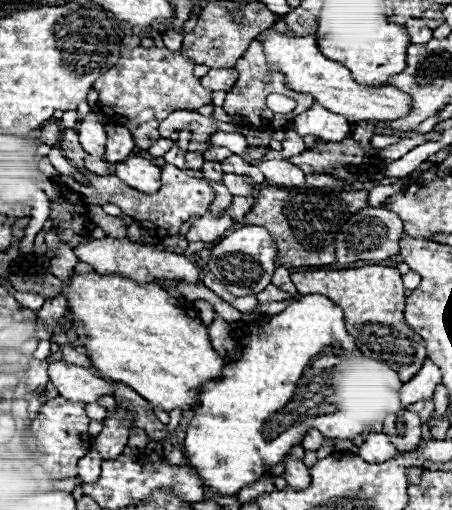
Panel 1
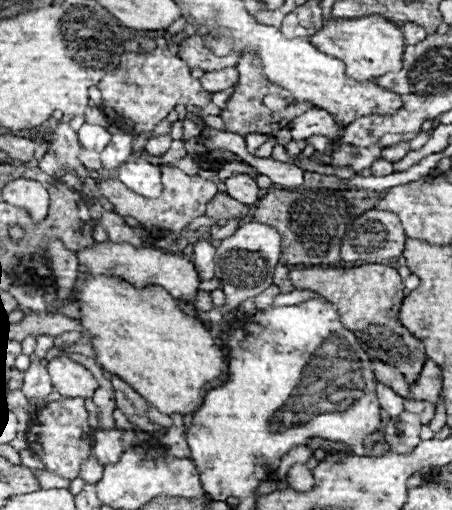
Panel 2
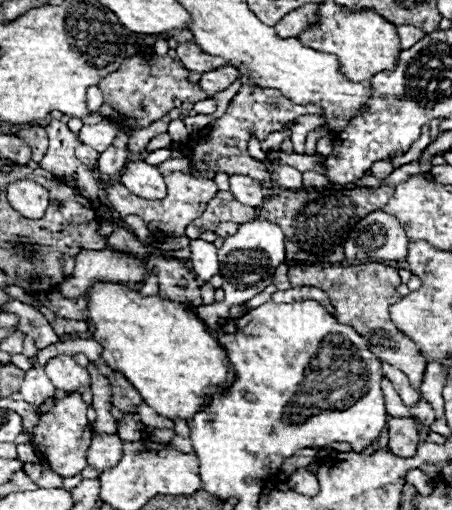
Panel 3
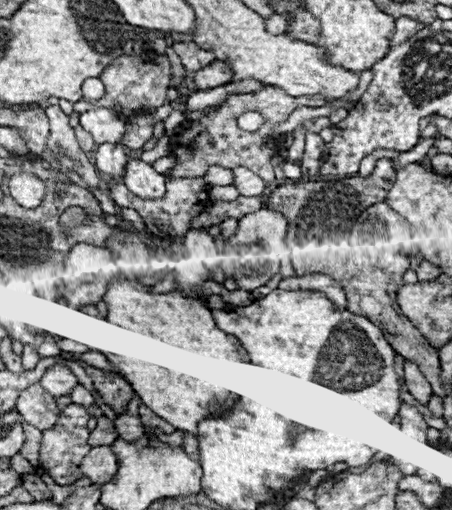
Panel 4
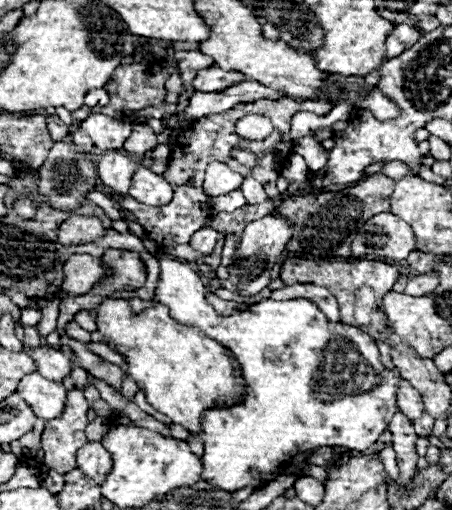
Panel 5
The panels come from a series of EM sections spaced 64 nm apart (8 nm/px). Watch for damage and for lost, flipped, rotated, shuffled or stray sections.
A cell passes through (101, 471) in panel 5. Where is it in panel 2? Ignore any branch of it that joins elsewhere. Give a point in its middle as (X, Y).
(107, 445)

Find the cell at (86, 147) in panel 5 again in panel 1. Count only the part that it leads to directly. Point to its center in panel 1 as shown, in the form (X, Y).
(92, 163)

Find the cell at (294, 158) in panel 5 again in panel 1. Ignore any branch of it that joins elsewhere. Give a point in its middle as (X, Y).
(330, 127)

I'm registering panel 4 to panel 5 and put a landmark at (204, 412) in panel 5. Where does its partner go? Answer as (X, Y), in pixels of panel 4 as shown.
(205, 421)

